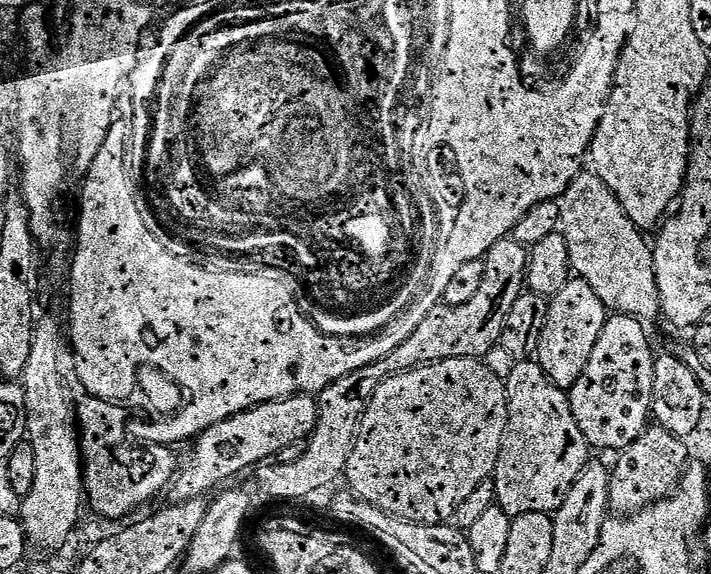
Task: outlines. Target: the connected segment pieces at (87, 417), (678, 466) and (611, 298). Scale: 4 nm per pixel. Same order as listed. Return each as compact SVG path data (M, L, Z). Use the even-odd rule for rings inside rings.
M84 398L84 401L74 408L74 420L82 429L82 467L84 470L84 495L86 497L87 507L93 508L100 516L105 516L108 520L120 520L123 516L128 516L131 512L139 510L143 504L148 504L172 479L176 476L176 467L179 466L180 460L175 456L171 447L162 444L153 444L143 454L141 454L133 465L128 468L121 468L120 461L110 460L110 454L120 454L118 450L118 442L130 442L130 440L116 440L116 436L112 436L110 432L114 430L130 430L130 420L123 412L119 403L111 400L98 400L95 398Z
M659 426L649 427L630 447L623 449L610 468L608 502L616 514L629 514L672 495L690 459L685 441Z
M584 170L574 178L574 182L570 182L563 196L559 197L558 203L560 205L558 231L566 240L571 271L579 279L585 280L590 290L598 294L598 298L602 298L605 309L609 313L633 316L634 319L641 322L656 319L659 321L662 316L660 291L654 274L654 258L649 241L644 241L645 233L636 227L636 223L629 218L626 210L622 210L610 186L606 186L606 182L602 182L602 178L598 178L595 171Z

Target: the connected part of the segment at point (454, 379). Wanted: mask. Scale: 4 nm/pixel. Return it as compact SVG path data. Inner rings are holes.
M450 358L439 360L436 364L423 364L421 368L412 368L409 372L397 372L387 376L374 390L370 402L364 411L364 417L360 420L360 431L356 433L356 444L352 447L352 453L348 459L348 471L346 473L347 487L357 496L386 510L390 515L400 520L409 520L415 524L442 524L451 521L454 510L482 486L482 482L489 479L496 471L496 463L500 457L500 447L504 441L504 434L508 430L508 389L505 381L495 377L484 362L476 358Z

